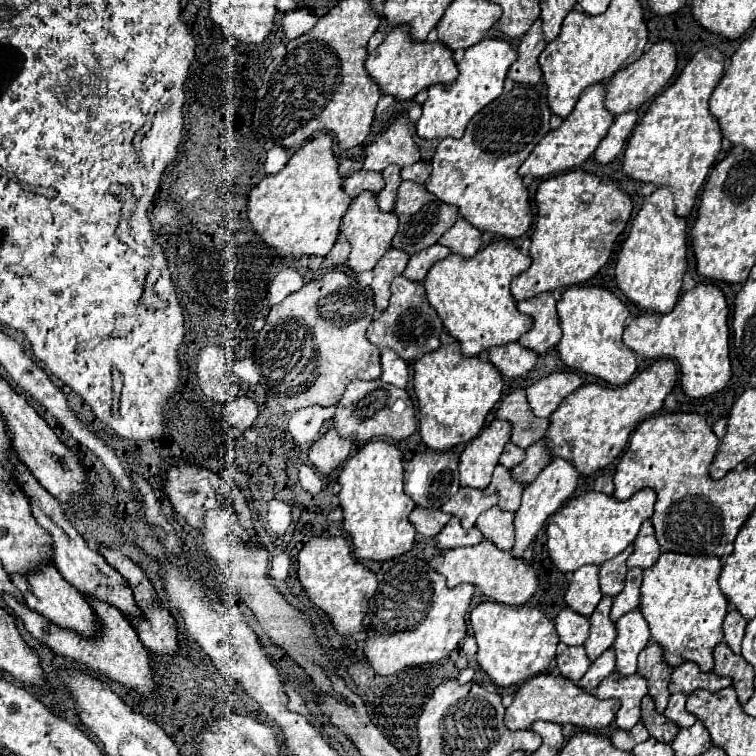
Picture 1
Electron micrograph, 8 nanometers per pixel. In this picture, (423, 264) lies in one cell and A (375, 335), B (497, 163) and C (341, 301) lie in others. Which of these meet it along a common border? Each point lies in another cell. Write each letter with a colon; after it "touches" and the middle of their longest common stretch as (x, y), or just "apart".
A: touches (411, 280)
B: apart
C: apart

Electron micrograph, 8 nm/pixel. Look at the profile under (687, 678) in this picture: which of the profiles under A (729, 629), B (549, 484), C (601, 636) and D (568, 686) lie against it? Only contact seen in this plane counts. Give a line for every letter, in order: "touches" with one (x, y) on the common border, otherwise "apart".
A: apart
B: apart
C: apart
D: apart

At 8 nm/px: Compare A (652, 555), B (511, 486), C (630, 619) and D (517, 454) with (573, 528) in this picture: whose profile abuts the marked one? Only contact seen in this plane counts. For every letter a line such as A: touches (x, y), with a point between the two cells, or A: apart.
A: touches (639, 530)
B: apart
C: apart
D: apart

